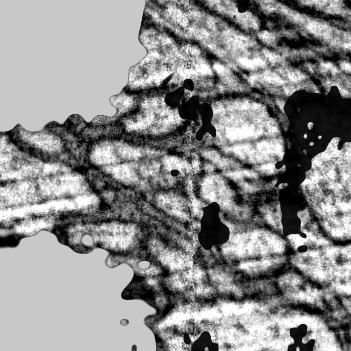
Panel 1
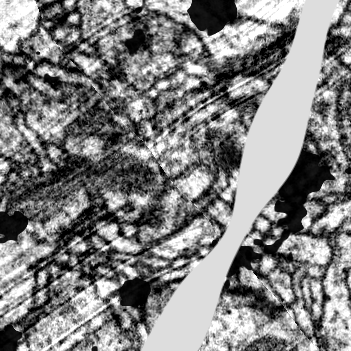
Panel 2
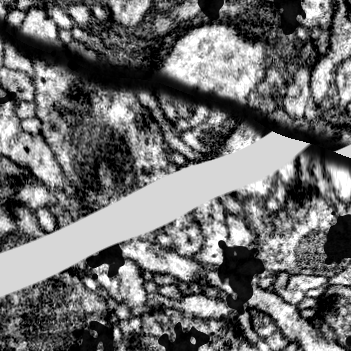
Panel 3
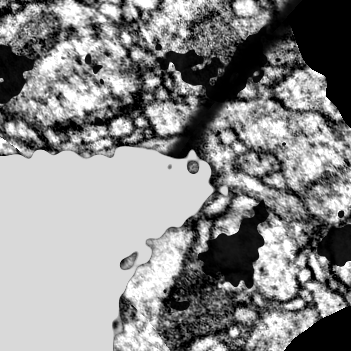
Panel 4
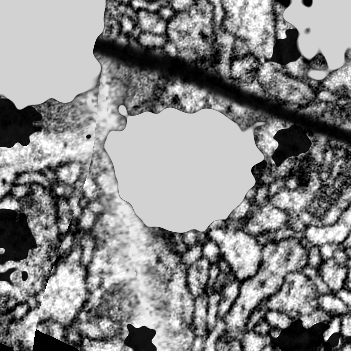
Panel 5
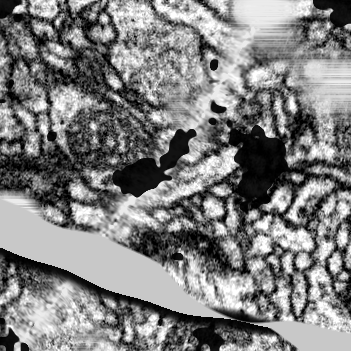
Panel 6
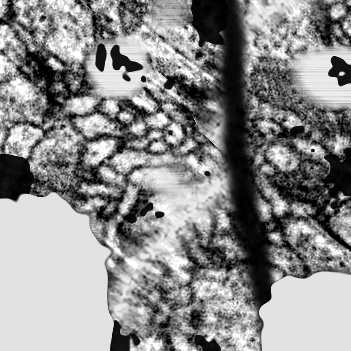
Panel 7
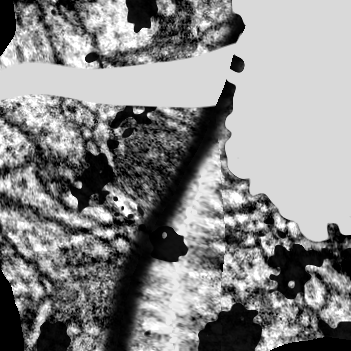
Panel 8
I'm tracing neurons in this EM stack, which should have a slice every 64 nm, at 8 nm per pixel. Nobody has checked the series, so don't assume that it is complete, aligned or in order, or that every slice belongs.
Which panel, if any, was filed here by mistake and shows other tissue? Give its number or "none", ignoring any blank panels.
1

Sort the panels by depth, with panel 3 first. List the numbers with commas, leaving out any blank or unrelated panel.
3, 4, 8, 7, 6, 2, 5

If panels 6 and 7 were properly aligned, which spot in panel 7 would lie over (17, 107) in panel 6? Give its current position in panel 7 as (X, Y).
(299, 254)

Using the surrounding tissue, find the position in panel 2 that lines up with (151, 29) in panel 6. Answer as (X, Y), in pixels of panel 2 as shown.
(125, 19)

